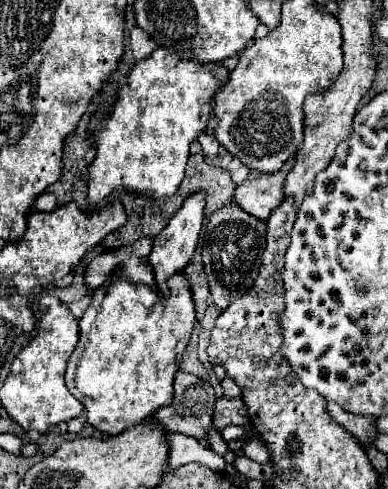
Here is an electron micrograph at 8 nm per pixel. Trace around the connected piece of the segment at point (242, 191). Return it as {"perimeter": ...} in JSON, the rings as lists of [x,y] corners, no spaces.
{"perimeter":[[[292,158],[274,174],[264,172],[250,172],[250,176],[236,186],[234,190],[234,202],[246,210],[250,216],[266,222],[274,208],[284,200],[282,198],[282,182],[286,178],[286,172],[294,166]]]}

